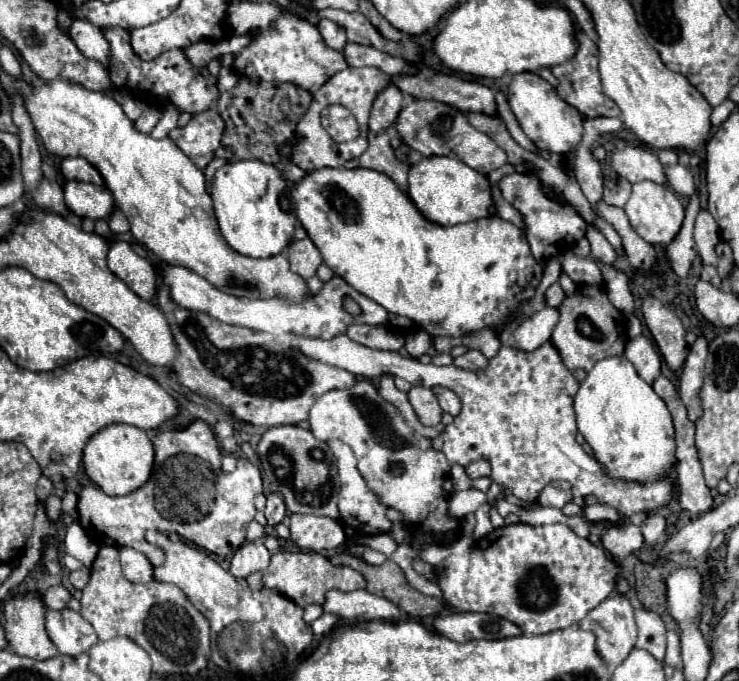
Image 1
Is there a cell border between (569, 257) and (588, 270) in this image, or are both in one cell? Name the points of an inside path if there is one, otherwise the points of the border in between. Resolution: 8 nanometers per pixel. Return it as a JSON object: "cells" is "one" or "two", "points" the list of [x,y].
{"cells":"one","points":[[588,269]]}

